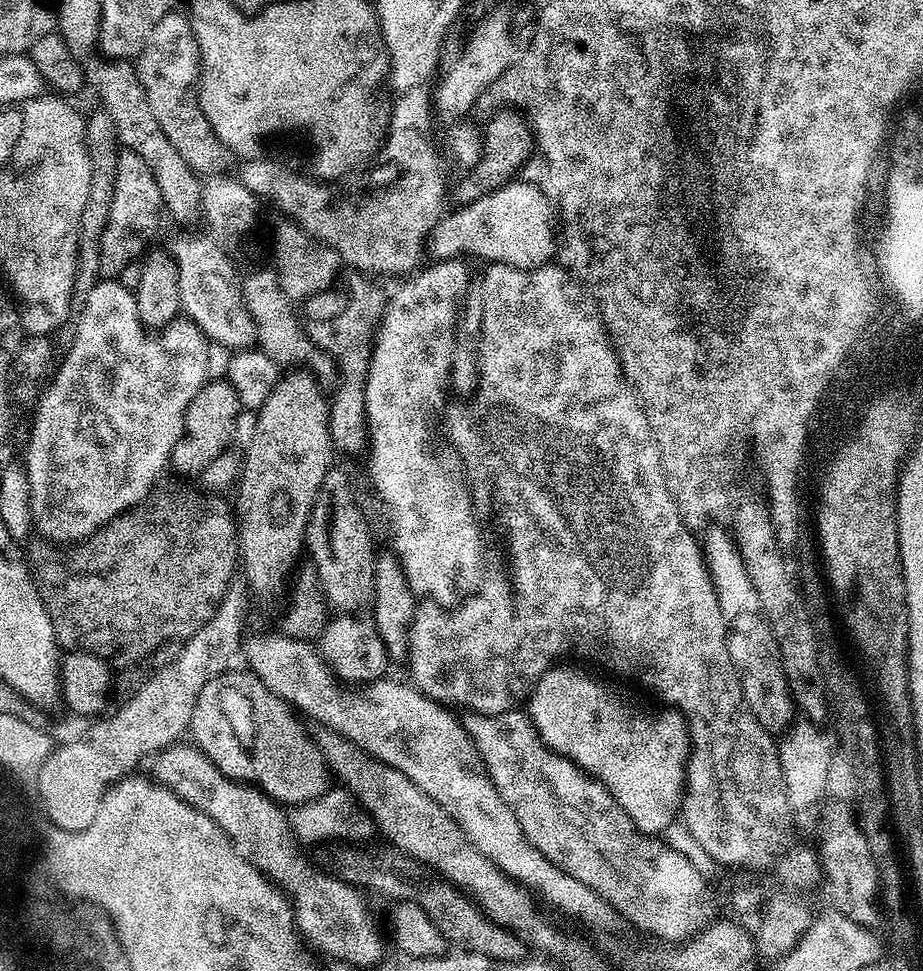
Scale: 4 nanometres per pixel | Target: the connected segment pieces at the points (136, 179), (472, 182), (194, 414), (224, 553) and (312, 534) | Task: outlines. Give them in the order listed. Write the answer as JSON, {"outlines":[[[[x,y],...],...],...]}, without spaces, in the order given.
{"outlines":[[[[121,151],[117,158],[114,198],[110,205],[109,218],[106,219],[106,228],[101,236],[99,275],[104,278],[119,278],[126,266],[137,263],[153,243],[152,235],[160,224],[160,216],[162,217],[160,191],[158,182],[154,182],[150,166],[146,166],[146,162],[138,158],[138,154]]],[[[501,109],[488,124],[484,126],[482,135],[483,152],[478,165],[469,169],[465,176],[448,194],[448,198],[458,200],[458,208],[469,205],[502,185],[509,183],[523,169],[523,164],[531,155],[532,135],[527,121],[517,111]]],[[[209,379],[190,402],[184,419],[184,429],[172,451],[171,467],[180,472],[199,474],[218,454],[229,447],[228,439],[236,428],[236,419],[242,414],[242,407],[234,386],[227,379]]],[[[199,494],[200,496],[188,496],[177,504],[172,504],[168,496],[153,495],[151,499],[134,508],[129,508],[121,516],[116,516],[109,524],[103,524],[92,536],[83,542],[69,547],[67,551],[60,546],[44,546],[48,548],[36,548],[32,553],[27,553],[26,560],[30,565],[32,580],[40,595],[42,606],[46,606],[46,614],[50,614],[50,622],[54,626],[56,643],[61,649],[68,652],[92,652],[95,656],[103,656],[109,662],[115,662],[120,666],[132,666],[140,659],[151,657],[152,651],[165,642],[184,642],[195,634],[200,627],[210,622],[216,613],[218,603],[227,594],[230,585],[228,579],[228,564],[235,565],[238,560],[238,552],[228,539],[233,539],[234,532],[230,525],[234,520],[234,508],[231,503],[224,501],[220,494]]],[[[337,466],[329,467],[322,482],[320,492],[308,515],[308,525],[304,528],[306,552],[310,562],[316,567],[320,585],[324,587],[324,597],[333,609],[344,614],[356,614],[359,609],[373,599],[373,582],[377,553],[372,553],[372,536],[368,533],[368,520],[356,501],[356,494],[348,476]]]]}

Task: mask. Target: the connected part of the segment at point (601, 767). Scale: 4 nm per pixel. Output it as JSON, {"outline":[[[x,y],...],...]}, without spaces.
{"outline":[[[549,667],[540,681],[531,685],[526,700],[526,711],[532,719],[536,733],[552,751],[572,760],[594,780],[606,786],[606,790],[626,810],[636,824],[636,829],[649,834],[663,834],[677,819],[682,804],[682,793],[686,779],[686,765],[690,751],[688,723],[683,714],[671,706],[639,708],[596,676],[580,668]]]}

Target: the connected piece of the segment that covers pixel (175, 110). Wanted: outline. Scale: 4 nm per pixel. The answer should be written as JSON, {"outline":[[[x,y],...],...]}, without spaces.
{"outline":[[[168,11],[154,30],[150,30],[134,57],[134,67],[136,77],[146,90],[146,102],[150,102],[150,110],[154,110],[158,126],[162,126],[166,138],[170,138],[174,150],[182,154],[186,166],[190,166],[200,178],[227,173],[230,161],[228,147],[214,134],[200,109],[200,51],[192,24],[183,11]]]}

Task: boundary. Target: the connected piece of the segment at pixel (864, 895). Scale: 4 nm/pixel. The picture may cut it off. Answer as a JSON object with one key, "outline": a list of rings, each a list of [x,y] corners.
{"outline":[[[830,800],[819,809],[821,812],[818,859],[822,876],[825,881],[828,879],[828,892],[836,903],[833,904],[835,911],[846,914],[850,922],[860,924],[864,928],[872,928],[876,920],[876,908],[878,910],[878,893],[881,891],[876,863],[870,854],[870,846],[866,846],[866,838],[860,829],[853,805],[849,801],[848,805],[844,800]]]}

